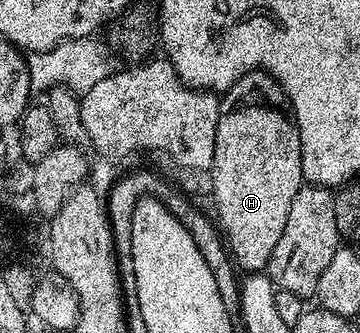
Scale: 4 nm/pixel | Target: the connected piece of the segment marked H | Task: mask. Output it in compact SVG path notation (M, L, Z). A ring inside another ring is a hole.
M262 71L241 75L241 79L237 79L237 83L233 83L233 87L222 94L219 102L215 154L209 170L211 189L215 192L214 216L234 264L240 270L247 269L243 271L266 270L273 255L273 247L277 247L277 239L281 239L285 231L285 219L289 219L293 195L297 195L297 191L305 184L299 129L295 125L294 116L285 108L287 104L287 94L283 88Z

